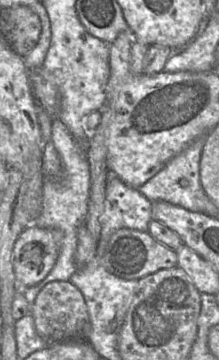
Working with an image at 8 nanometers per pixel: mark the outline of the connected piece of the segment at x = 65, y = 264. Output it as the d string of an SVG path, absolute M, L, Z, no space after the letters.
M60 119L52 120L51 141L61 158L63 175L60 179L44 178L41 211L32 224L55 232L58 236L59 254L54 267L40 283L20 288L23 289L24 296L30 305L47 283L69 281L78 269L75 261L77 233L80 226L85 224L89 206L91 174L85 146L70 133Z

